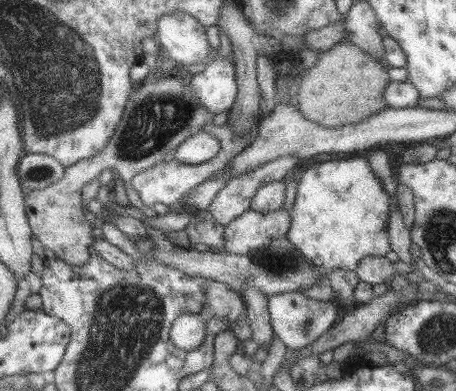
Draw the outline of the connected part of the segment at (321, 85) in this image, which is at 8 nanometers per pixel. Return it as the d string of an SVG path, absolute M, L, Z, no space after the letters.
M339 42L321 52L315 64L305 69L305 72L298 84L296 109L306 119L319 123L321 126L335 128L355 124L387 107L383 100L383 91L390 81L386 67L351 43Z

